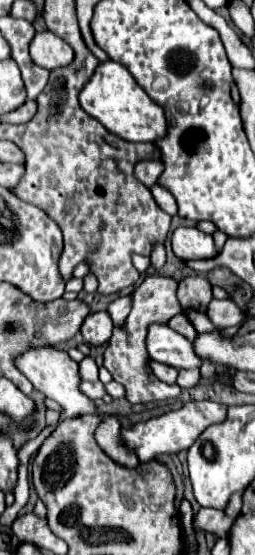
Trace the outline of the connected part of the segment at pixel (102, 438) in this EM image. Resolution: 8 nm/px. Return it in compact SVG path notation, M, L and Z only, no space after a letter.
M103 414L101 418L103 418L103 422L99 424L95 432L95 439L99 446L101 446L101 448L107 452L107 456L111 456L115 462L125 464L125 466L129 466L129 468L135 468L135 466L139 464L139 460L137 460L135 452L131 452L127 446L123 446L121 438L119 438L119 436L121 436L119 422L117 422L113 416L109 416L109 414Z

